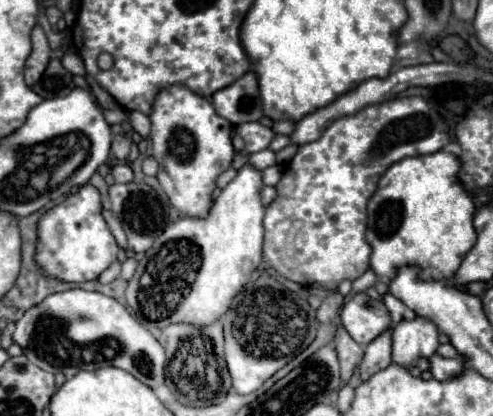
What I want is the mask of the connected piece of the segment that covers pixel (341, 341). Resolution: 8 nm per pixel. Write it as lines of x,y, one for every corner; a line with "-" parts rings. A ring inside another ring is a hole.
340,326
338,334
334,338
334,346
338,350
338,358
340,358
340,368
342,368
342,380
350,380
354,374
354,368
362,362
362,346
356,344
350,334

